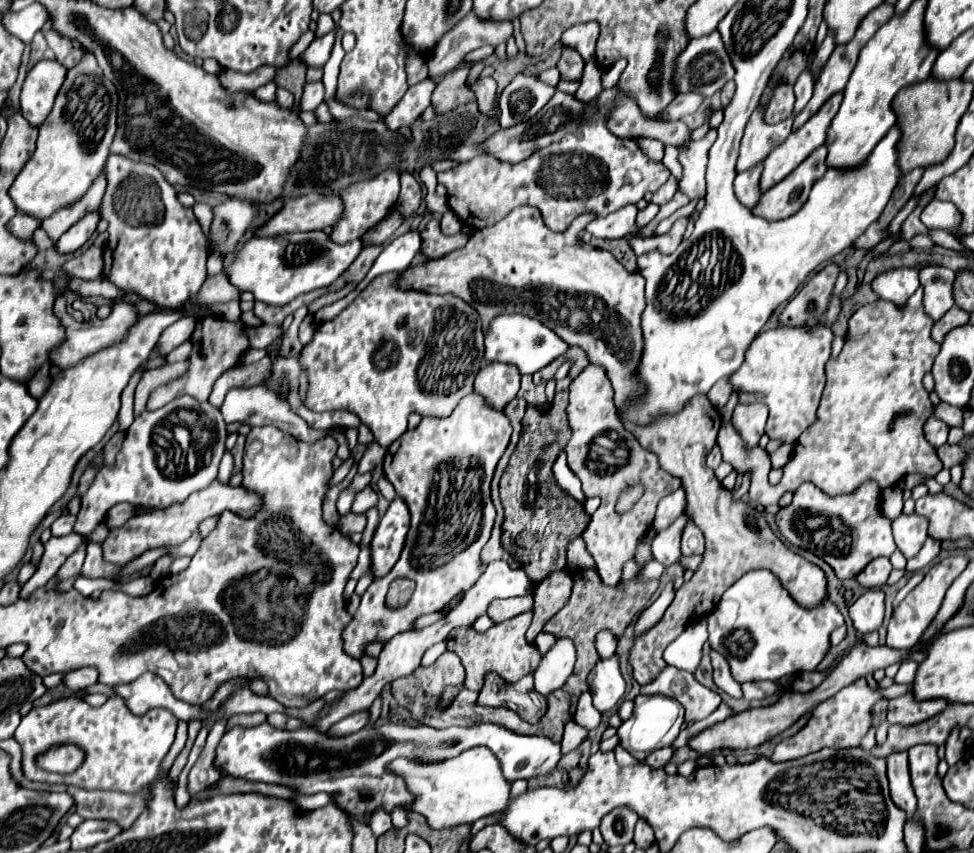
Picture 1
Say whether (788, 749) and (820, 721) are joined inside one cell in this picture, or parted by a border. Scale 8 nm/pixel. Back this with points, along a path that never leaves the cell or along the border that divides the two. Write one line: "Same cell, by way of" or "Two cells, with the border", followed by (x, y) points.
Same cell, by way of (809, 738)

